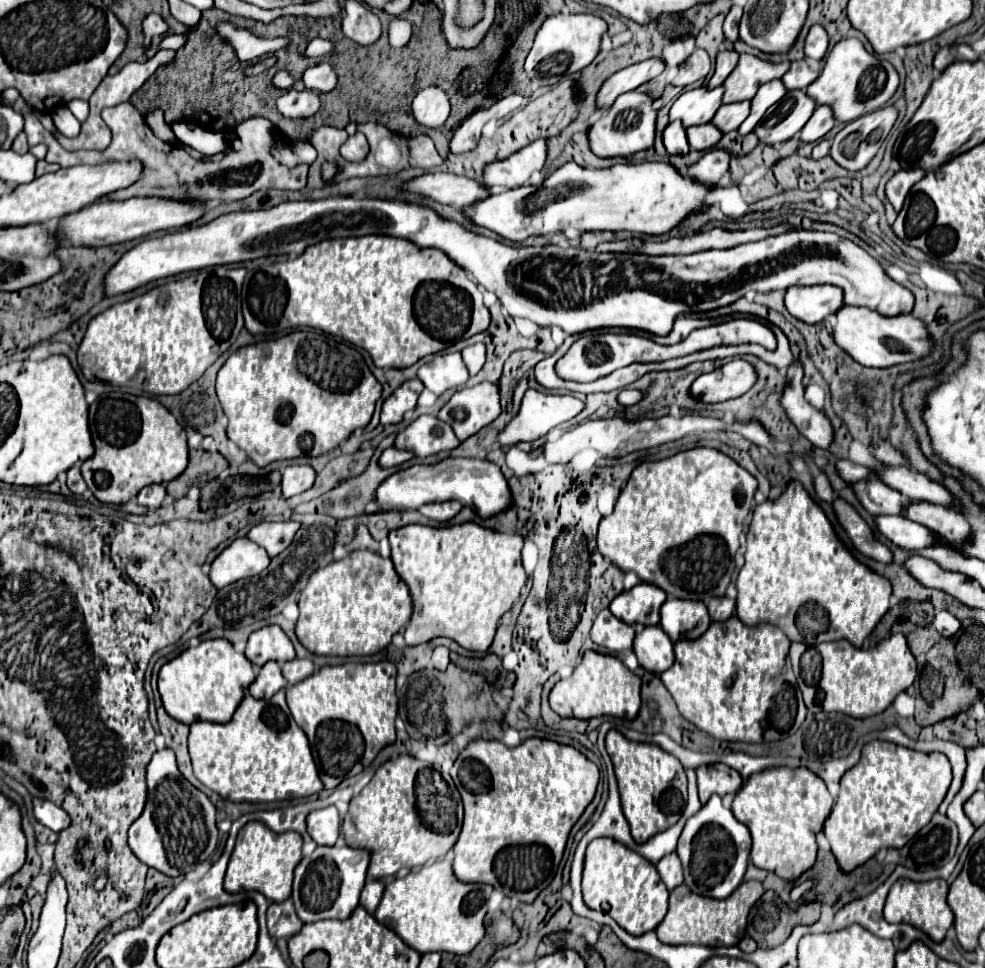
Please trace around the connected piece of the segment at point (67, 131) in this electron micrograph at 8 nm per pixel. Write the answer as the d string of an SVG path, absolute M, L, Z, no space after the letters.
M58 106L52 112L52 120L62 136L76 136L80 132L80 122L72 116L72 112L66 106Z

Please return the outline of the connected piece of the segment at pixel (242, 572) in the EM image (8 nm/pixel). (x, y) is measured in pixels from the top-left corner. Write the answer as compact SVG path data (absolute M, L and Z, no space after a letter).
M242 536L236 538L220 556L216 556L210 568L210 580L216 588L224 588L240 578L260 574L268 564L270 558L266 550Z

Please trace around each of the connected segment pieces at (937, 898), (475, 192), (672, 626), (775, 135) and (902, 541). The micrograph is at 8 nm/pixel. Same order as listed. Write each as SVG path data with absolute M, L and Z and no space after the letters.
M898 880L886 898L884 906L884 918L888 922L906 922L928 934L934 942L942 942L948 928L954 922L954 914L946 902L948 884L946 880L930 880L930 882L912 882L912 880Z
M446 172L422 174L412 182L406 182L404 188L418 192L422 196L430 196L440 204L450 204L456 208L472 206L474 202L480 202L482 198L490 196L490 188L486 188L484 184L466 176Z
M668 598L660 608L660 616L662 616L660 626L670 636L672 642L696 640L710 626L710 616L706 606L694 600Z
M790 90L782 100L766 110L754 134L764 144L776 144L790 140L804 128L814 112L814 100L804 90Z
M874 516L876 528L882 536L886 536L890 542L894 542L900 548L932 548L938 546L936 538L938 534L928 530L922 524L916 524L904 516Z

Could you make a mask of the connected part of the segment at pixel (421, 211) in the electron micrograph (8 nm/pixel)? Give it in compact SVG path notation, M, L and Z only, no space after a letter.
M328 196L320 200L300 200L282 202L268 210L256 212L232 212L224 214L204 226L186 228L180 232L166 234L162 238L148 238L128 250L118 264L106 274L106 296L116 296L130 292L148 282L174 276L180 272L200 270L206 266L232 264L256 260L272 254L294 254L300 256L308 246L322 242L326 238L346 238L346 236L366 236L366 234L386 234L398 236L414 242L422 248L438 248L454 260L456 266L466 270L482 288L494 292L506 312L516 318L528 318L538 326L560 326L568 334L580 334L596 328L634 328L650 334L666 336L672 330L672 322L678 314L686 312L708 312L720 306L728 306L742 298L748 290L772 292L786 290L790 286L814 286L832 284L844 290L844 304L866 306L882 316L908 314L914 308L914 296L910 290L890 280L878 260L874 260L864 248L854 242L840 238L832 232L812 232L812 230L788 230L780 236L768 236L758 242L734 246L728 250L706 250L688 256L646 256L646 254L598 254L584 252L576 248L562 250L558 246L508 246L484 234L466 230L456 220L448 220L436 214L432 208L422 204L404 202L398 198L352 198L352 196Z

